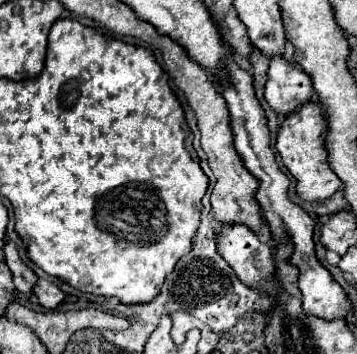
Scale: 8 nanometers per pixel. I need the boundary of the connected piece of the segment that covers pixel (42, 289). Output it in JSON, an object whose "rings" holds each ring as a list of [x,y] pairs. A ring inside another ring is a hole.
{"rings":[[[39,279],[33,293],[37,295],[39,305],[43,305],[45,309],[55,309],[65,299],[65,293],[47,279]]]}

